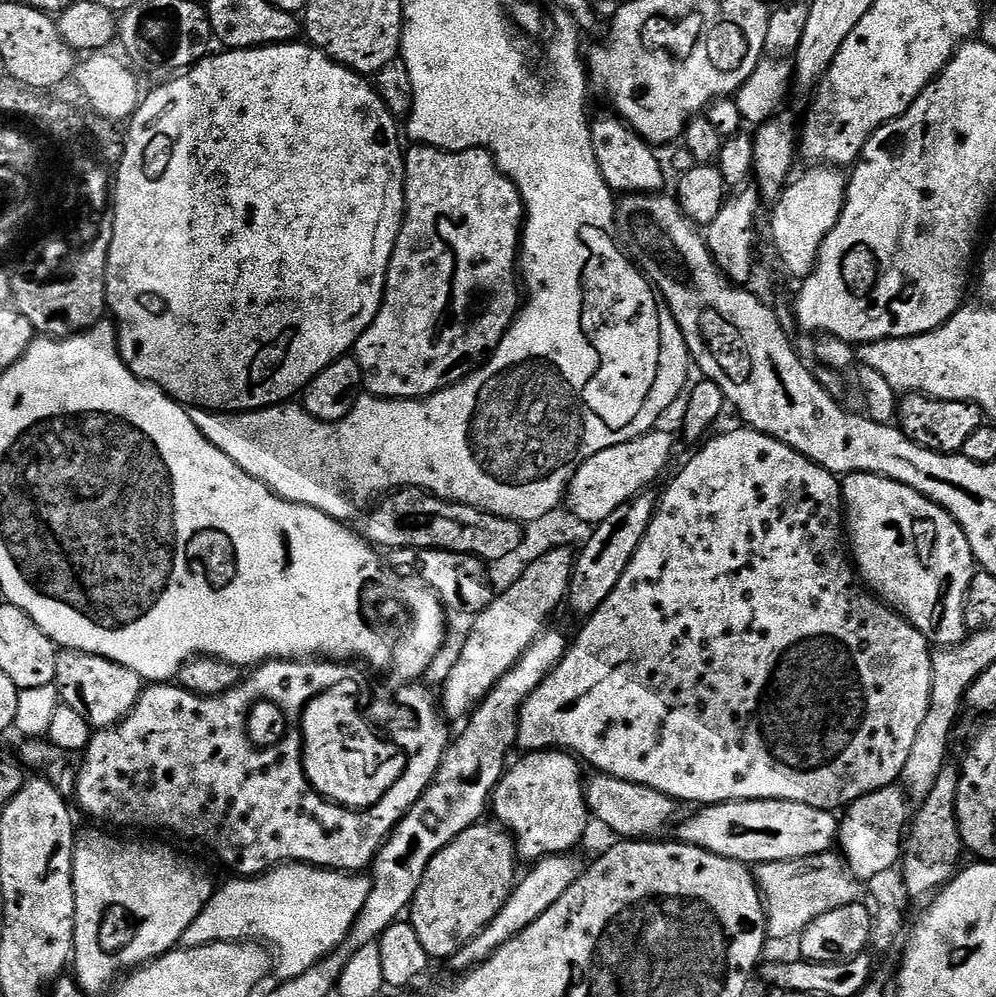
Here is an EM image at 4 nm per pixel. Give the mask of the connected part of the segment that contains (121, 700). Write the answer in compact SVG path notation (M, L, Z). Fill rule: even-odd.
M71 650L61 651L56 657L55 685L62 704L77 711L96 730L120 723L134 710L142 691L141 678L134 670L98 654Z

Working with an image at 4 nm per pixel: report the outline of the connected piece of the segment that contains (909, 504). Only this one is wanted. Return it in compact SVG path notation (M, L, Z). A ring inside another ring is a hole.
M869 472L847 473L842 480L842 495L846 509L846 540L850 545L851 559L858 569L859 579L863 581L879 599L887 602L895 611L899 612L904 619L910 621L933 645L945 649L960 644L970 632L968 623L966 622L966 598L970 590L970 582L978 570L978 565L976 563L976 557L973 556L970 550L970 542L966 538L964 531L958 526L956 519L953 518L945 508L938 507L932 500L927 500L923 494L915 492L910 486L906 486L902 482L894 482L885 476L875 476Z

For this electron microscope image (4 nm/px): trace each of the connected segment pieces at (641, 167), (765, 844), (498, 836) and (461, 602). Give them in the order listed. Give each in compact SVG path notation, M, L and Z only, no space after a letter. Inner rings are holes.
M609 114L601 120L593 119L592 141L594 142L594 158L598 158L598 170L602 170L602 178L616 194L634 192L659 193L664 184L665 165L660 165L656 157L657 149L644 140L623 120Z
M732 800L729 804L710 804L701 807L693 816L681 819L675 825L679 843L689 844L694 848L710 850L722 858L737 860L749 866L766 862L782 862L797 860L807 856L817 856L823 852L833 851L838 840L838 816L827 808L806 806L802 802L786 802L785 800Z
M481 822L462 830L454 842L450 842L426 866L426 874L422 874L422 882L418 886L418 894L414 894L410 905L410 922L414 926L414 934L422 941L422 950L433 961L444 960L451 961L466 942L470 942L481 930L489 924L506 906L506 898L510 898L512 889L516 887L518 871L518 857L516 855L515 843L505 829L501 828L499 823Z
M393 548L387 553L386 564L396 575L413 576L424 587L432 589L452 614L479 614L494 599L492 584L488 581L489 565L471 554L443 552L437 548Z

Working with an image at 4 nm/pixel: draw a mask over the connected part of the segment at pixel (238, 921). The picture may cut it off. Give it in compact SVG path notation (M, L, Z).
M282 864L269 868L260 876L232 878L229 884L221 888L219 885L213 891L202 914L198 914L198 918L190 922L190 930L184 932L182 944L185 948L200 948L204 944L257 940L274 949L274 972L280 975L279 979L292 980L298 974L310 970L313 964L324 957L333 955L344 943L357 914L366 904L370 884L367 875L333 872L327 868L314 868L311 864Z

